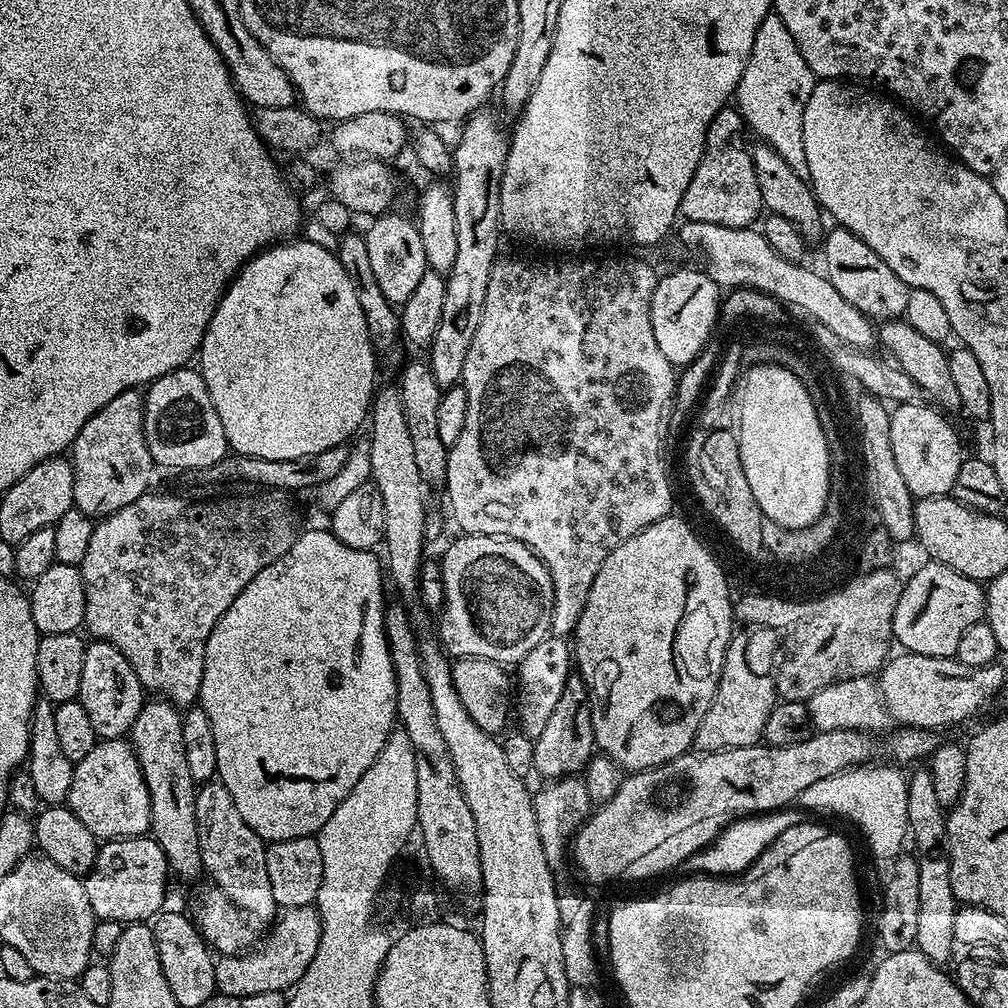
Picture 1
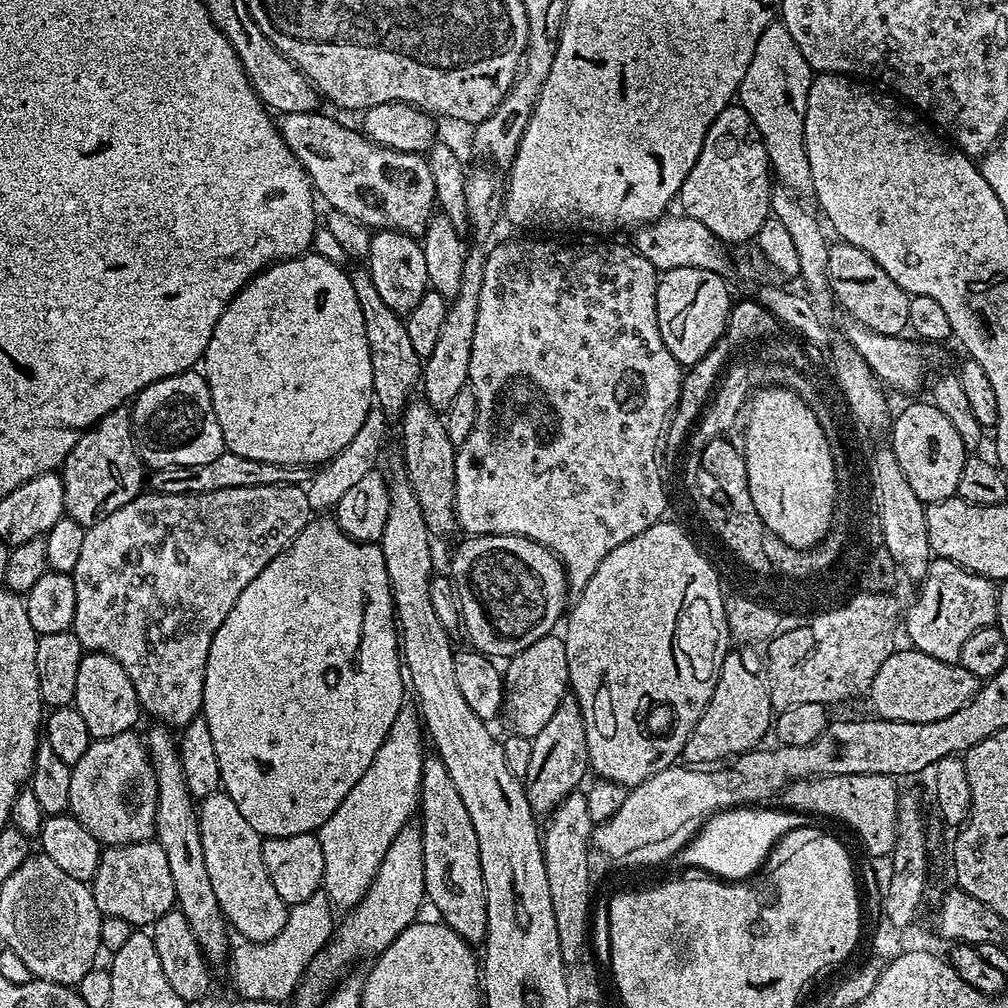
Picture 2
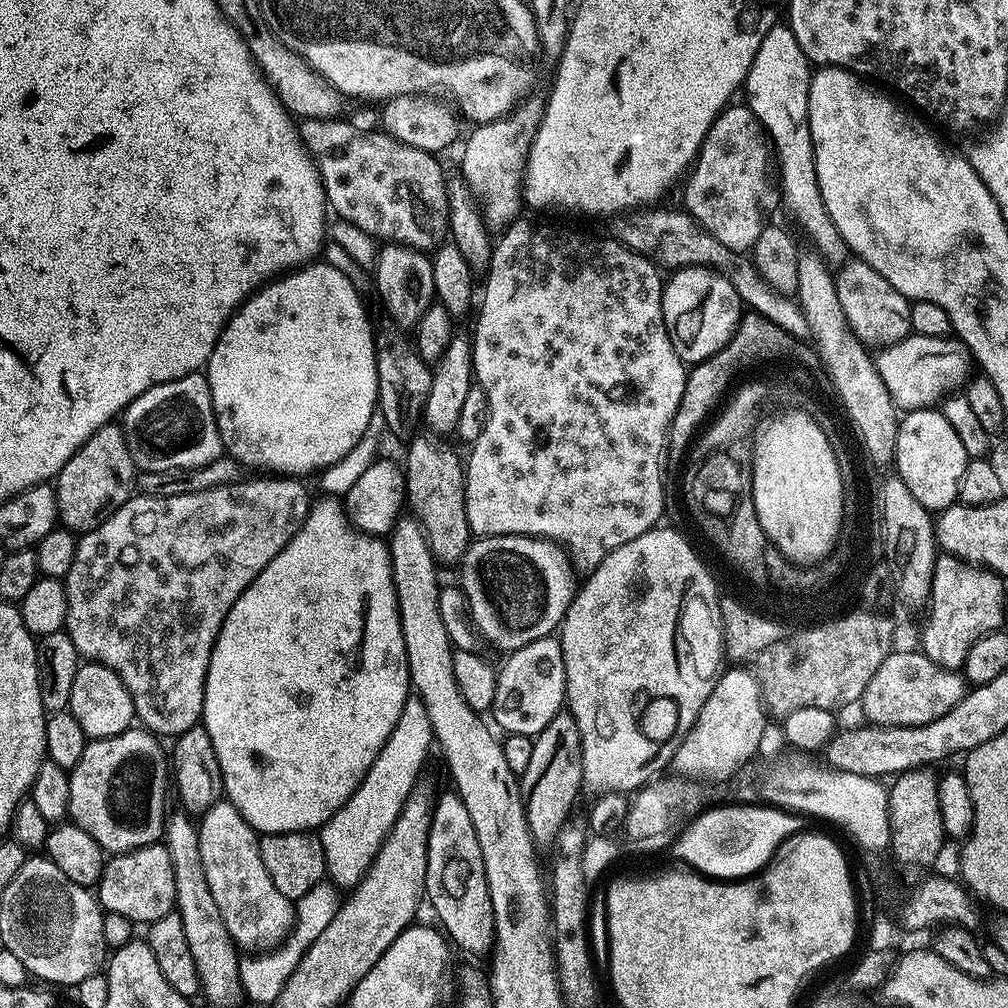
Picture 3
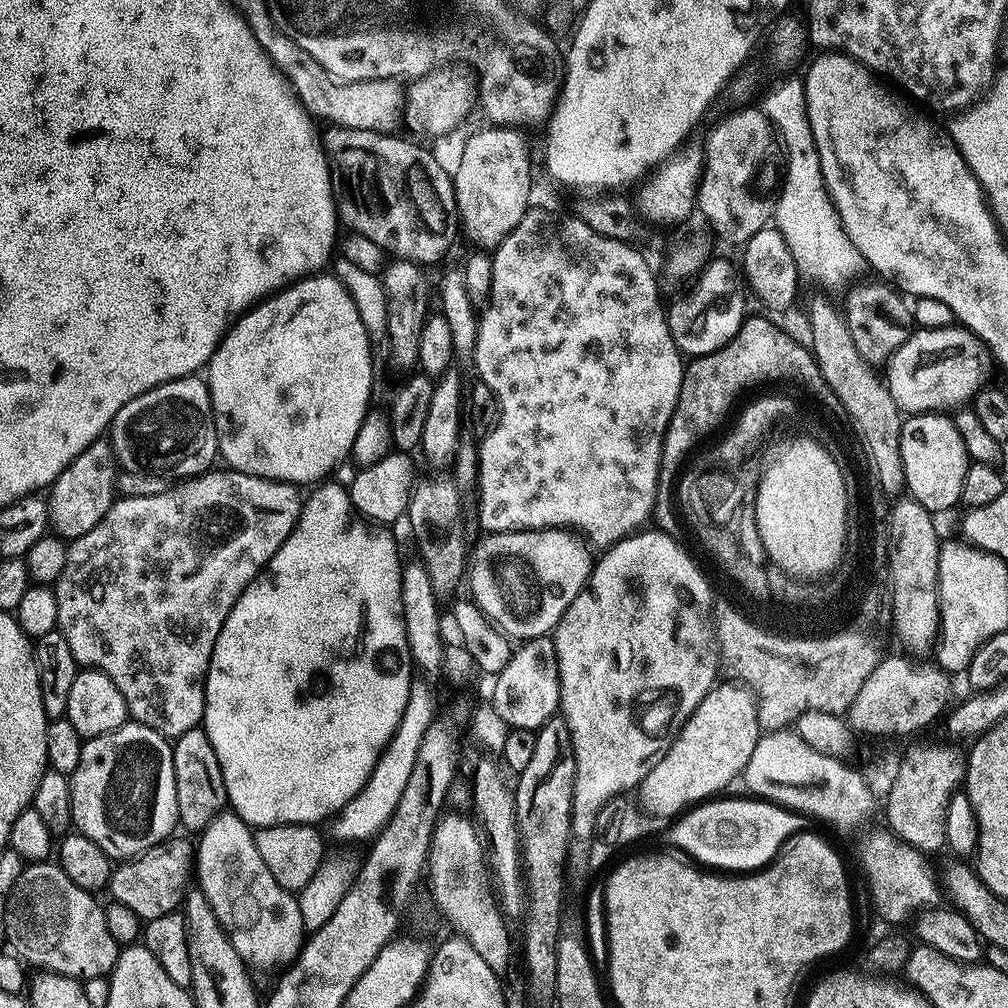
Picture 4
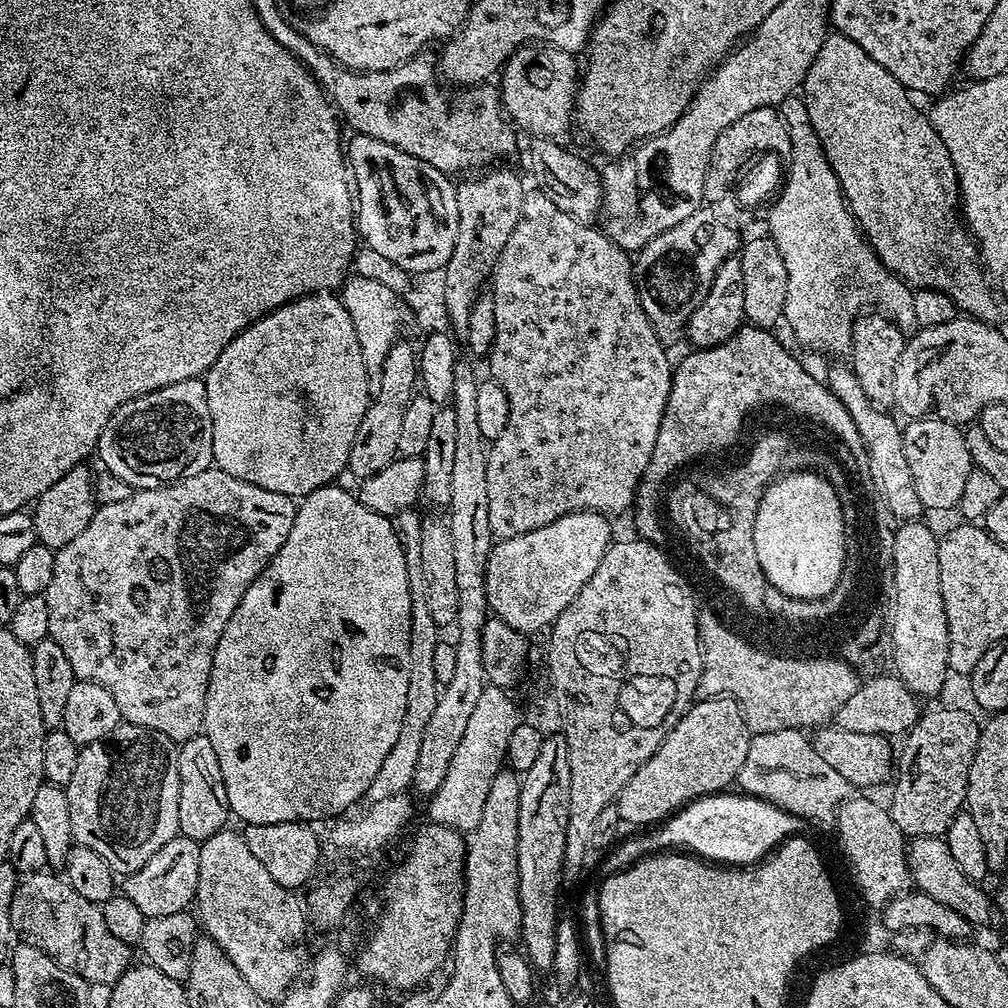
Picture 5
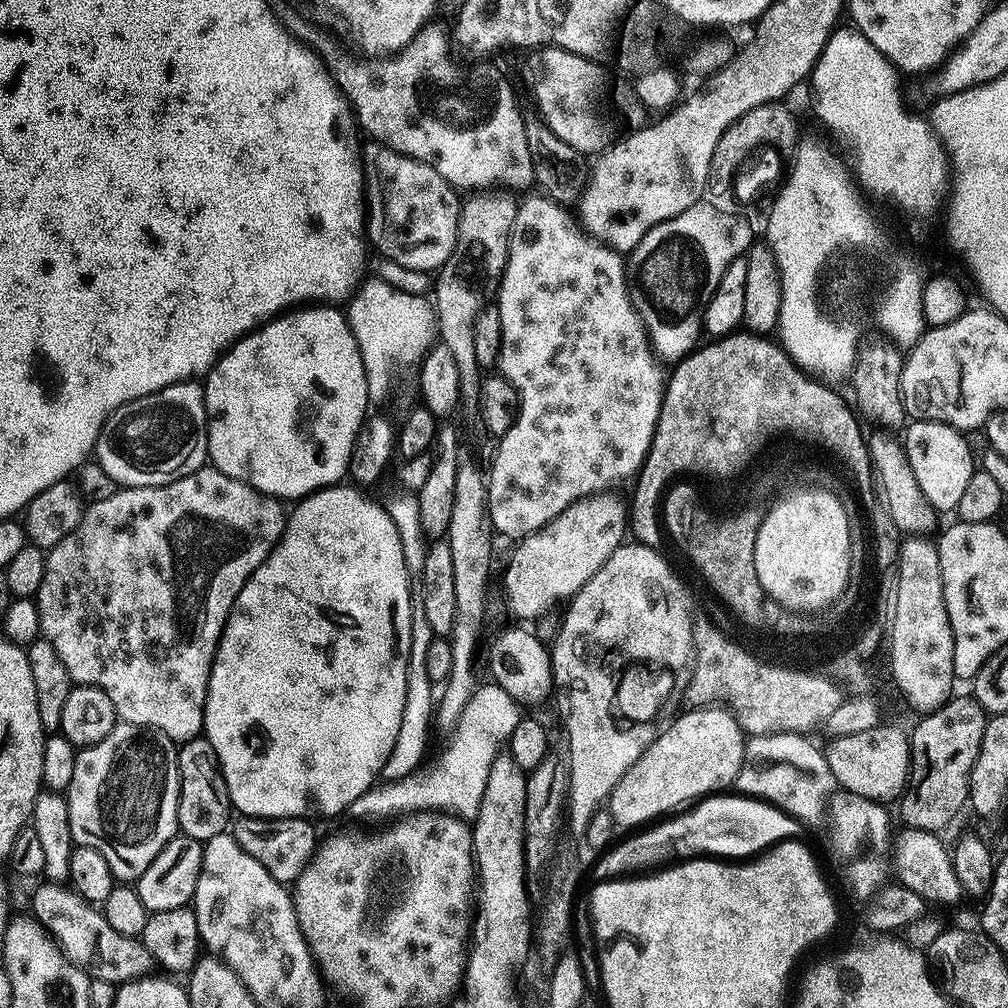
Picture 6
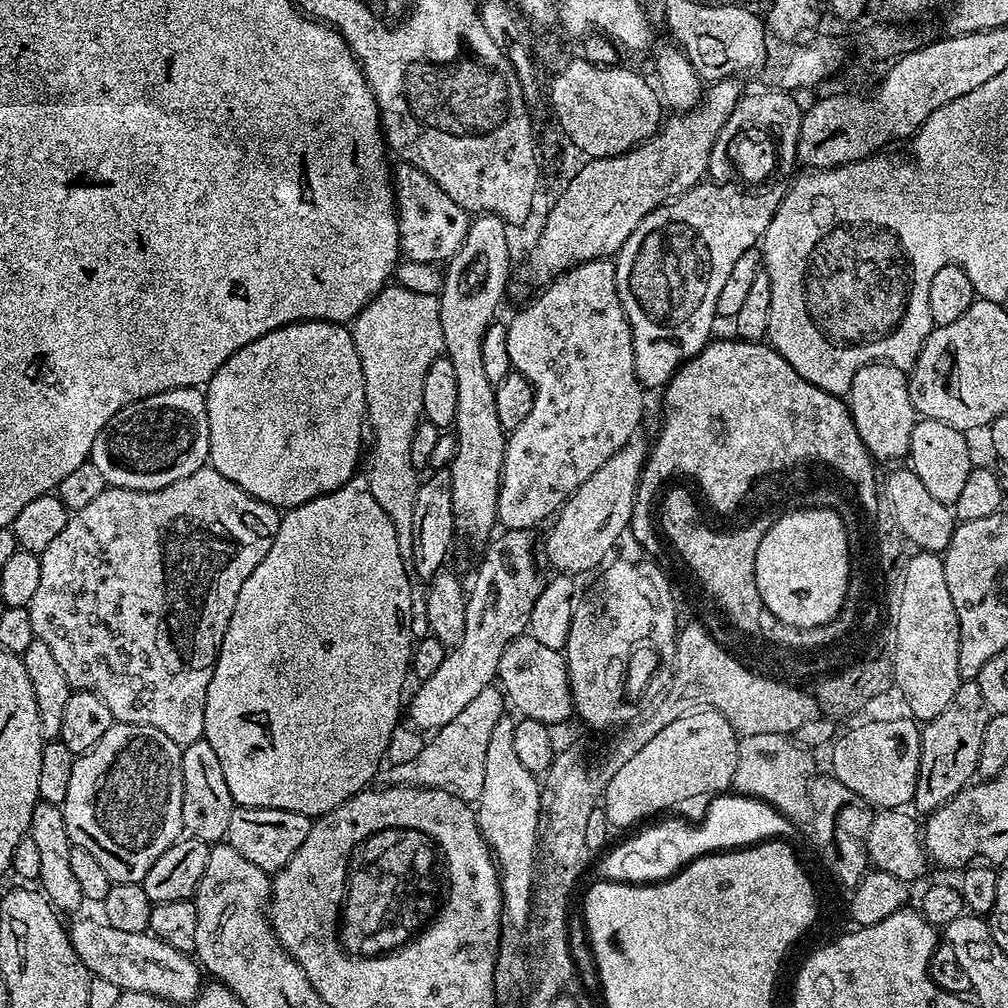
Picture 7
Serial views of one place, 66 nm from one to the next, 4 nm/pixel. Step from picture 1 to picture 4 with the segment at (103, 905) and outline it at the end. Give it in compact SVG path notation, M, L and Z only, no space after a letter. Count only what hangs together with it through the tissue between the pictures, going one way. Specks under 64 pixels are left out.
M172 838L163 844L157 844L149 852L144 852L131 860L117 863L113 867L112 880L107 886L107 891L109 893L112 892L111 899L115 903L130 906L130 910L134 910L134 914L138 914L141 921L147 922L154 918L162 918L162 914L170 914L177 911L189 891L188 876L190 880L190 873L194 868L194 848L191 843L188 845L186 841L176 839Z

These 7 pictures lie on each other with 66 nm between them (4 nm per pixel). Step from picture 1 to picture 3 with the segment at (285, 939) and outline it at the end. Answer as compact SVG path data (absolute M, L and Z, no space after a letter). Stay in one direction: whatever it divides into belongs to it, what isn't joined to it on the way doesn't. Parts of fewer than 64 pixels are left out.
M323 880L317 883L302 898L295 901L296 923L293 925L292 935L287 937L281 948L260 955L248 954L241 959L239 976L249 1001L254 1000L264 1006L270 1006L276 1000L305 951L313 944L313 940L326 930L331 919L337 914L342 903L342 896L339 896L338 892L339 889L334 887L331 881Z

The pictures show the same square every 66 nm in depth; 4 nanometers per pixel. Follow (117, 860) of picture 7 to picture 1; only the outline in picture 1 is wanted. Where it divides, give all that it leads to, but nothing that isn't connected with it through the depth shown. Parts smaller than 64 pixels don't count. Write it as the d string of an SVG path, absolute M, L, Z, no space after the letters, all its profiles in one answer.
M127 739L100 740L94 746L94 750L86 754L86 758L75 761L74 778L70 782L70 794L66 806L100 842L143 836L151 829L150 790L146 790L146 778L142 774L136 752Z

